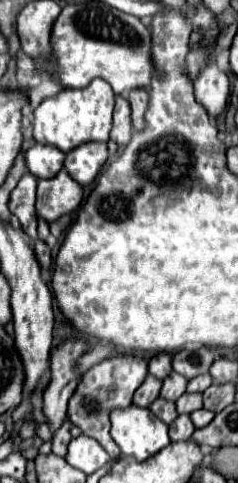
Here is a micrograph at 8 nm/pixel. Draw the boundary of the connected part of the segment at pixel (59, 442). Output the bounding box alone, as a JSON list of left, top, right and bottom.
[52,420,72,458]

